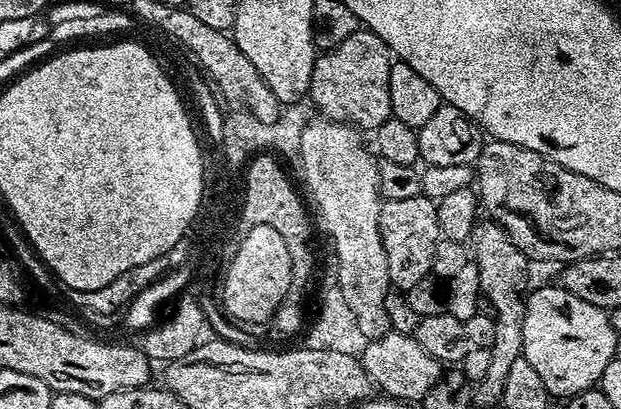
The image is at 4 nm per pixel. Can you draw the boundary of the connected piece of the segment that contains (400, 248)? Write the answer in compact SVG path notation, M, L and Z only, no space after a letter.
M428 196L383 200L379 205L381 242L385 246L385 262L389 262L389 278L396 289L412 288L421 278L431 275L433 246L441 239L437 222L436 201Z

